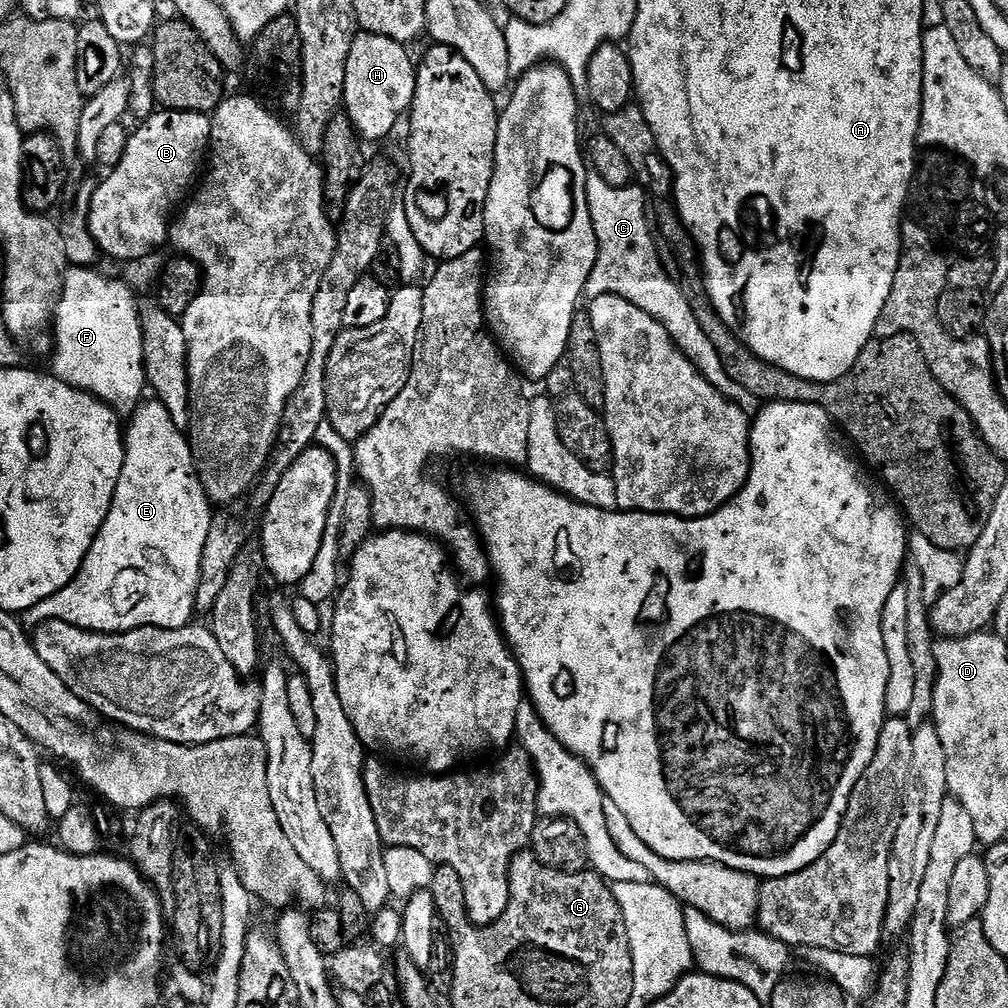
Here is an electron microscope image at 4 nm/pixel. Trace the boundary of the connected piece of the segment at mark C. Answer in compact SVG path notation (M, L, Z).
M595 174L588 177L588 205L590 218L594 222L596 235L596 261L594 270L590 270L588 281L584 287L583 299L591 302L603 296L621 296L626 302L634 302L638 310L646 310L650 318L654 318L670 334L670 338L684 351L686 358L695 364L699 372L718 389L727 400L733 400L739 408L752 414L757 411L758 401L750 390L738 386L730 374L726 374L726 366L722 366L722 358L714 351L714 345L702 326L698 326L698 318L694 318L694 310L690 310L690 302L686 302L686 294L678 290L678 282L670 278L660 260L660 249L654 235L650 219L650 204L643 187L629 186L615 188Z

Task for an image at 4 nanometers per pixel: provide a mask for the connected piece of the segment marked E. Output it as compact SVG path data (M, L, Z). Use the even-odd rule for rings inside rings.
M145 399L127 421L122 474L106 522L102 522L80 573L61 592L55 592L41 604L33 606L30 616L36 622L61 620L88 632L185 627L191 621L188 619L194 616L202 550L206 550L206 534L210 534L213 515L213 505L194 475L189 437L180 433L171 410L162 401Z

